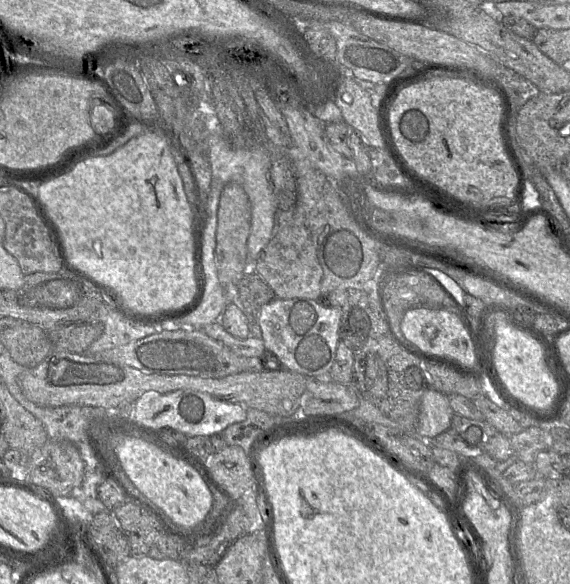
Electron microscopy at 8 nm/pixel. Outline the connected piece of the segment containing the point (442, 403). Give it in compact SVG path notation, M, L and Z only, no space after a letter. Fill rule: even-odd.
M428 389L421 398L415 435L431 441L450 428L453 415L448 396L435 389Z

